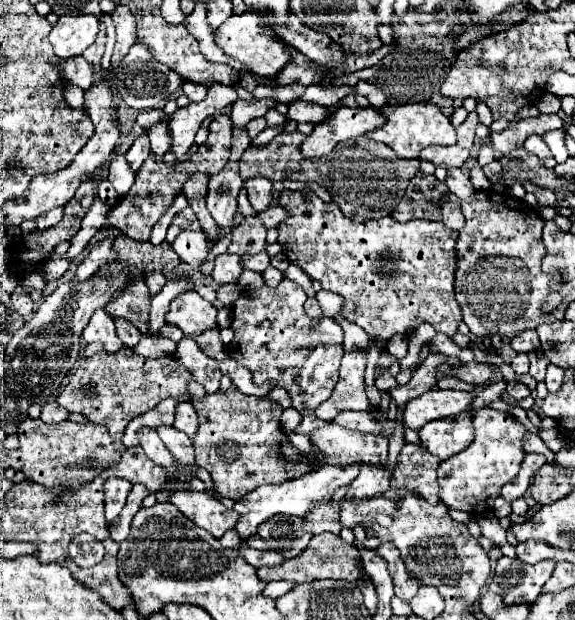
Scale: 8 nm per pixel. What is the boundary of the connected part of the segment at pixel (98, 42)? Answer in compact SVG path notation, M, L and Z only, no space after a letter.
M101 23L99 26L99 34L95 40L95 43L92 43L84 53L82 57L94 67L98 69L100 67L100 59L102 59L102 53L104 53L104 44L106 41L106 29L105 26Z

